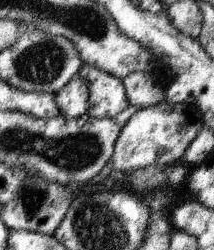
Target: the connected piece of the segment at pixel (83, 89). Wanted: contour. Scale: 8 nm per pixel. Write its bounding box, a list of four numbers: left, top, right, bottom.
[56,77,89,118]

